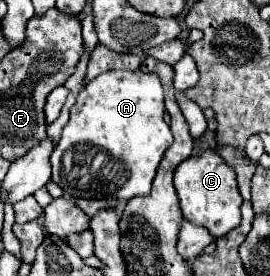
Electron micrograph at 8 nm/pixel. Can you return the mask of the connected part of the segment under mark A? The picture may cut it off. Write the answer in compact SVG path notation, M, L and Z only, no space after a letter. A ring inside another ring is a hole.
M110 71L88 81L78 93L78 101L70 109L70 121L62 129L60 143L52 153L52 181L58 183L66 195L128 201L136 195L150 193L154 173L170 143L172 131L168 123L164 123L164 95L158 75L142 71ZM88 145L100 147L100 151L96 151L96 159L102 159L102 165L98 165L98 161L94 163L94 151L88 151Z

